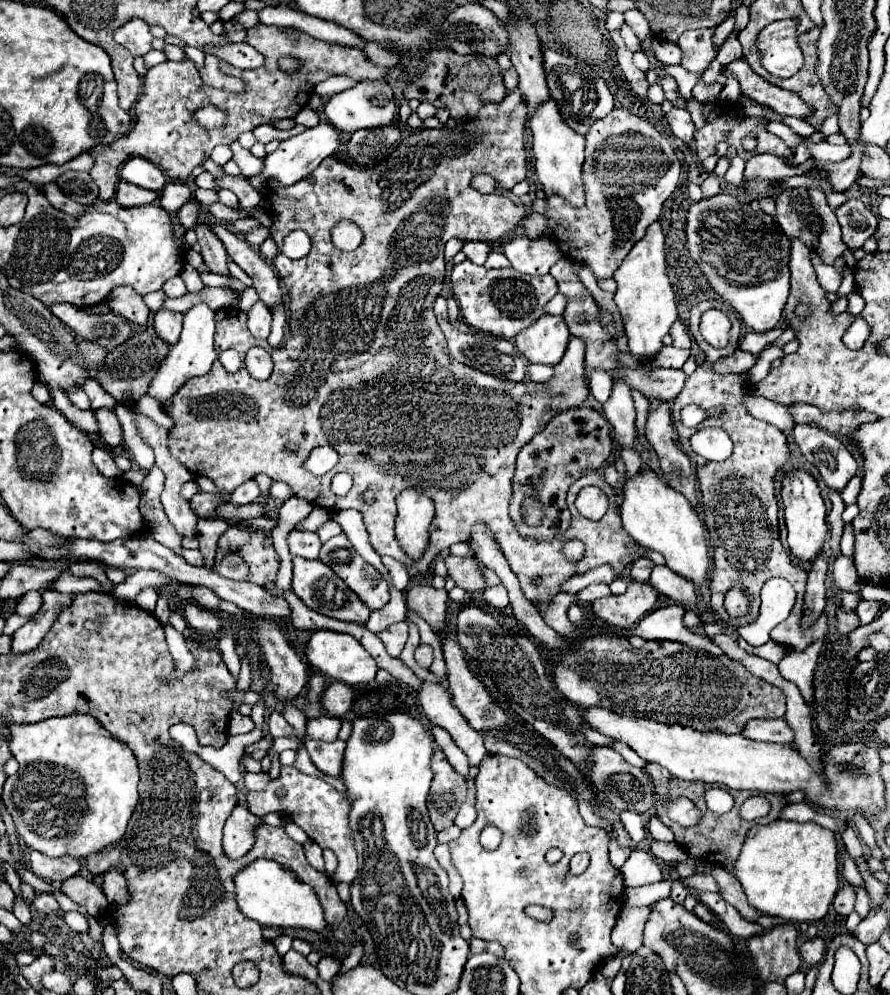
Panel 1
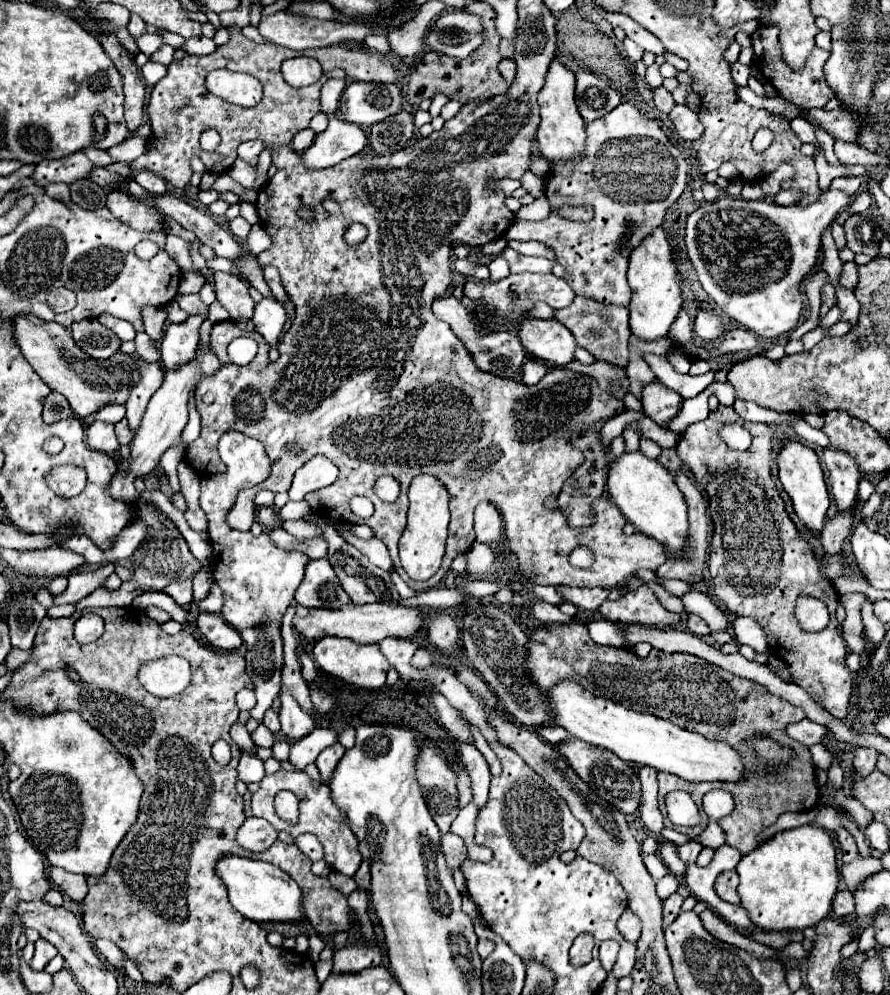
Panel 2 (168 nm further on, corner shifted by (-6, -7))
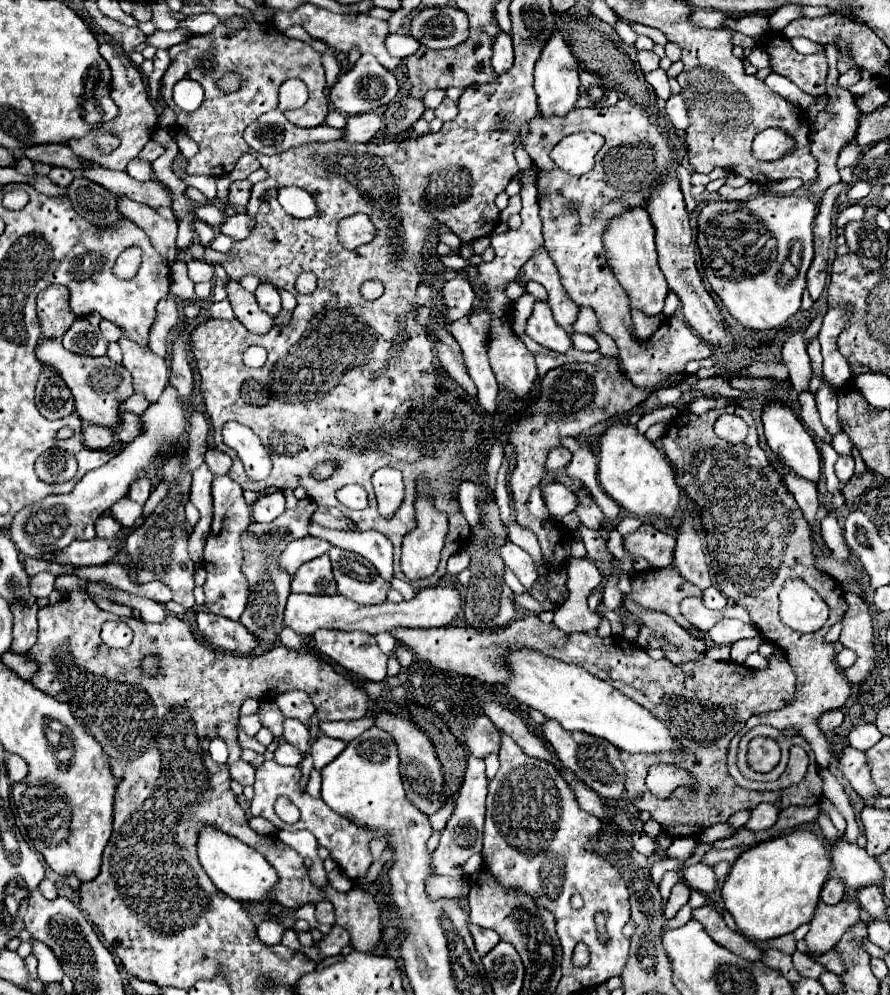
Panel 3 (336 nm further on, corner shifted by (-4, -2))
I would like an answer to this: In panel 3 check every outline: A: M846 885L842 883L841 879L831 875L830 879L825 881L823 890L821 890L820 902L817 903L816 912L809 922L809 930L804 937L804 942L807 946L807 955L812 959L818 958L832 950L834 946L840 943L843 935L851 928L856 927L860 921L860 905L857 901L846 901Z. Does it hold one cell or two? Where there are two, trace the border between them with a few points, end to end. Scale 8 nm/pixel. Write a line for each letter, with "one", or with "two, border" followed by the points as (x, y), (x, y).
A: two, border (844, 899), (836, 904), (827, 904), (822, 900), (820, 901)

